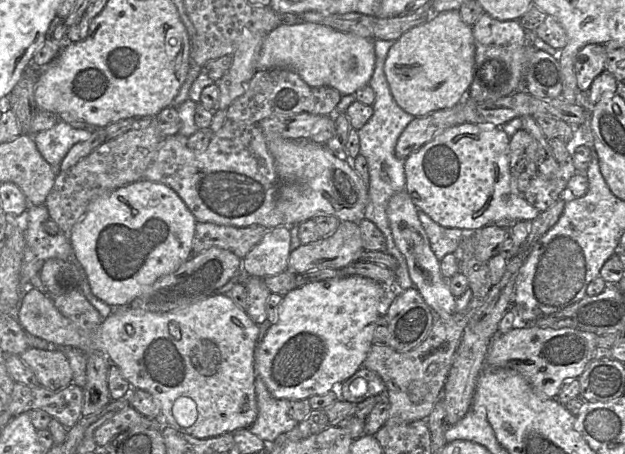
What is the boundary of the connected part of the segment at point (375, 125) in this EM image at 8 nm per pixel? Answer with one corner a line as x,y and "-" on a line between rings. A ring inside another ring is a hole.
375,40
375,68
368,85
375,93
375,101
372,104
373,115
368,122
358,130
360,140
360,154
365,157
369,168
369,196
365,208
364,218
373,222
383,233
386,240
385,252
393,256
397,261
397,268
393,274
398,290
406,290
413,287
413,282
409,276
406,260
400,250
395,245
392,232
387,217
387,205
392,196
406,190
406,177
404,170
404,160
395,155
397,140
407,125
414,119
414,116
405,112
398,106
393,98
386,76
384,73
384,63
390,47
394,41

